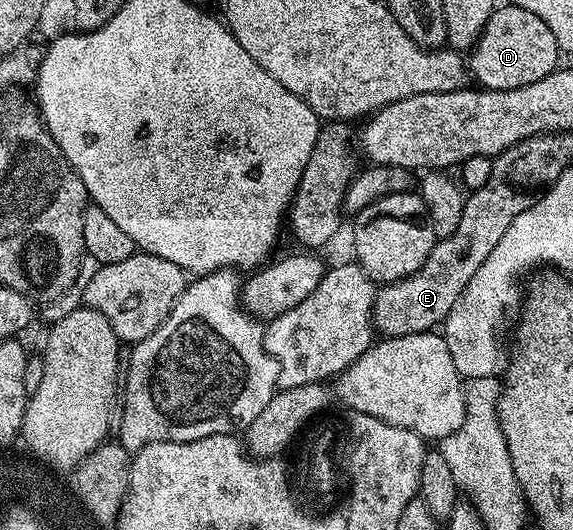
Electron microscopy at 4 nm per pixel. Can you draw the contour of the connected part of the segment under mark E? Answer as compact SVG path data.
M485 186L479 191L473 191L465 199L464 213L454 235L437 239L428 261L412 276L394 284L383 285L373 295L372 327L381 337L431 332L443 325L454 302L458 302L466 282L474 278L474 270L482 266L498 238L502 238L504 229L510 226L513 213L521 207L521 193L511 187L503 187Z

